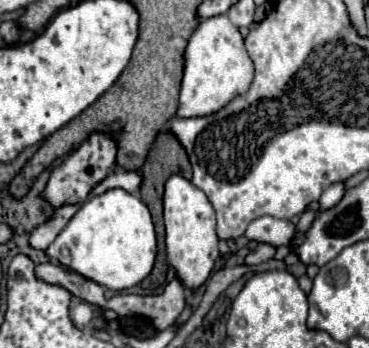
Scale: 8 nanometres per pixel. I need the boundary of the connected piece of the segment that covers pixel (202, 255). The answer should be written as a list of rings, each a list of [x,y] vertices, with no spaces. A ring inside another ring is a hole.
[[[171,175],[165,183],[163,203],[169,263],[185,289],[199,289],[209,279],[215,259],[219,257],[219,239],[215,235],[215,211],[205,193],[181,175]]]

